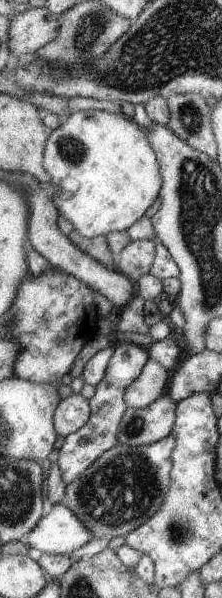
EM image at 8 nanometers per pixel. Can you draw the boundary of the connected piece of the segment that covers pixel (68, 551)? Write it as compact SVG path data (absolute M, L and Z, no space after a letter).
M54 505L48 507L48 515L24 537L24 543L42 555L72 555L92 539L94 533L74 511Z

